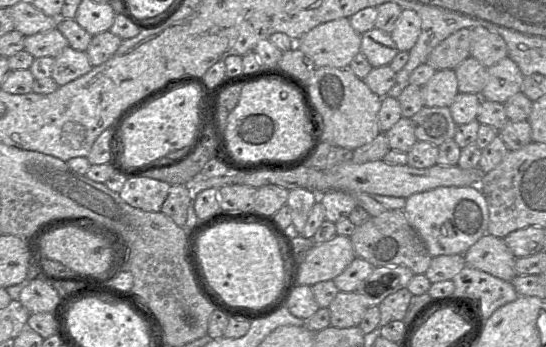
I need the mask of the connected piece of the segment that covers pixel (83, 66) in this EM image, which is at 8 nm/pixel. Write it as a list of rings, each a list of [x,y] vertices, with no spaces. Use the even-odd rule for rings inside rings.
[[[68,46],[55,58],[52,78],[58,86],[63,86],[87,74],[92,68],[86,51]]]

